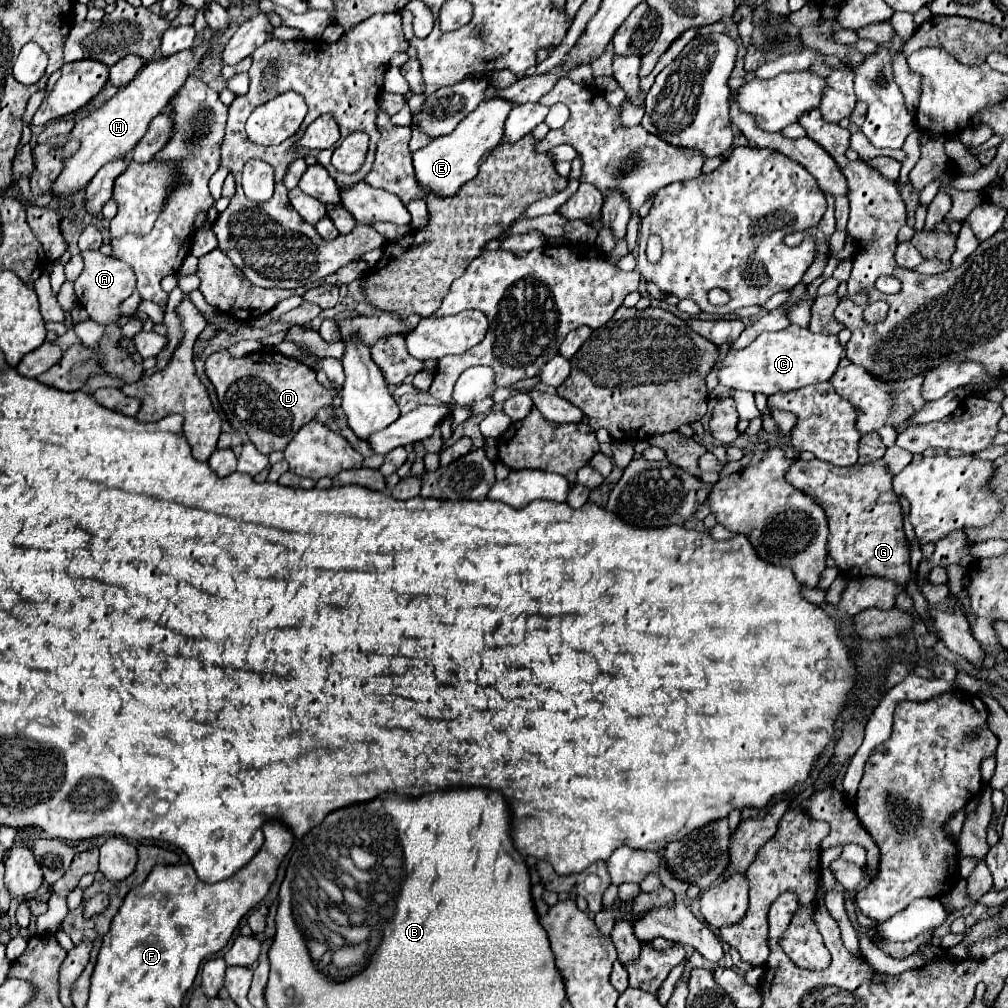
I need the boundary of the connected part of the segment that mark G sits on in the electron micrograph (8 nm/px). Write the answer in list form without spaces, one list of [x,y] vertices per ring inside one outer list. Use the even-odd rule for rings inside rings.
[[[797,460],[787,482],[797,490],[813,496],[829,518],[829,556],[843,572],[851,570],[851,578],[881,576],[907,584],[911,580],[909,548],[905,544],[903,516],[897,494],[891,490],[891,476],[883,460],[837,468],[823,460]]]

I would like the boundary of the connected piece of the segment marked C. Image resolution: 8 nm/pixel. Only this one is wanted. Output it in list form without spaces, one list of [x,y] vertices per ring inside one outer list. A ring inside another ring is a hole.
[[[789,324],[779,332],[763,332],[747,348],[729,352],[717,362],[719,382],[733,390],[761,392],[765,396],[777,392],[791,392],[803,386],[829,382],[843,356],[843,346],[835,334],[813,334],[807,328]],[[771,338],[771,340],[769,340]],[[775,338],[775,342],[773,342]]]

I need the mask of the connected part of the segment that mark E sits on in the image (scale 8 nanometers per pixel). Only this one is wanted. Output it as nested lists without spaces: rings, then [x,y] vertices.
[[[485,98],[467,118],[463,118],[463,122],[459,122],[459,126],[451,134],[435,138],[429,146],[413,152],[417,180],[423,186],[427,186],[429,192],[453,196],[459,190],[459,186],[477,176],[477,170],[487,158],[487,154],[491,154],[491,150],[503,140],[503,126],[511,110],[511,102],[503,98]]]

